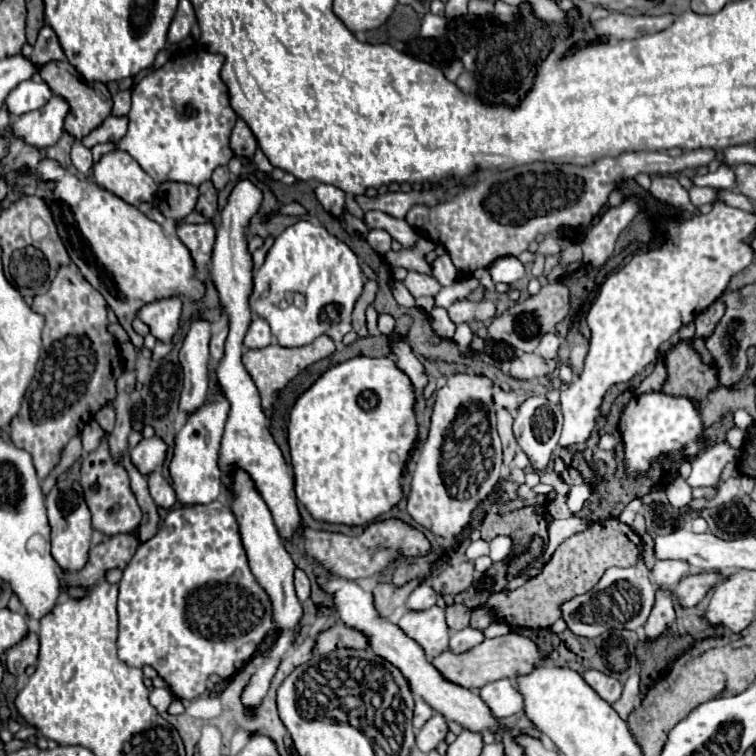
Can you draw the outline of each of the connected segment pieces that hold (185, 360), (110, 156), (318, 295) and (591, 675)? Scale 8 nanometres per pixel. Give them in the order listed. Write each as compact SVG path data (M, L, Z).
M208 321L192 323L178 355L184 369L184 389L180 395L180 409L186 415L198 411L208 397L210 389L208 343L210 343L210 323Z
M124 151L106 153L94 167L94 181L134 207L152 201L158 189L154 179Z
M298 221L276 237L262 267L254 273L250 309L266 319L278 345L302 347L352 313L362 285L364 275L350 247L330 235L322 225Z
M594 669L586 671L586 673L584 673L584 681L586 681L604 701L608 701L608 703L616 703L616 701L620 699L620 695L622 695L622 685L620 685L620 681L610 679L608 675L602 675L600 671L594 671Z

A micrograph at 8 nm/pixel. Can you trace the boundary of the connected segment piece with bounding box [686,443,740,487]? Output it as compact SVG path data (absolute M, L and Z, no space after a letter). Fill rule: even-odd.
M716 443L706 449L702 449L692 459L692 473L686 479L690 487L712 487L718 483L718 477L722 473L722 467L732 461L738 463L740 449L732 449L726 443Z

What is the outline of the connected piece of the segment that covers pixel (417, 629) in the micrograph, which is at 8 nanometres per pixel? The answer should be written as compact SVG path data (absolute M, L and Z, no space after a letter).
M430 607L426 611L408 611L398 621L402 631L422 645L426 657L432 661L448 649L448 625L444 619L444 609Z

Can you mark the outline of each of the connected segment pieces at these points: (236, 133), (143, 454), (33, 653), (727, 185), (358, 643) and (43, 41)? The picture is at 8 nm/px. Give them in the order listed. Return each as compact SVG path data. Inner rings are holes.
M238 119L230 137L230 147L236 157L252 157L256 151L256 137L244 119Z
M150 437L150 439L142 439L134 449L130 449L128 455L132 465L142 475L150 475L166 461L166 451L168 445L160 437Z
M28 633L26 639L22 639L22 643L14 645L8 653L6 653L6 669L14 675L20 677L24 675L26 667L34 665L38 659L38 635L36 633Z
M720 165L714 173L692 177L692 181L698 187L714 187L714 189L722 189L722 191L734 189L734 173L732 173L732 167L728 167L728 165Z
M336 623L336 625L332 625L326 631L320 631L316 635L312 655L326 655L326 653L330 653L334 649L340 649L340 647L366 649L368 643L366 643L366 637L360 631L354 631L346 625Z
M44 25L40 29L30 59L32 59L34 67L42 67L42 65L46 65L50 61L64 59L64 51L62 51L62 47L58 43L58 37L56 37L56 33L48 25Z

